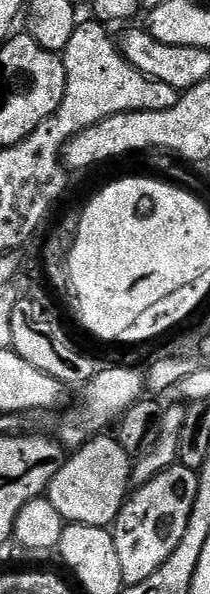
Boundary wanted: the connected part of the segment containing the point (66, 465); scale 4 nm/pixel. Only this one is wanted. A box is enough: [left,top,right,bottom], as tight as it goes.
[45,434,132,528]

